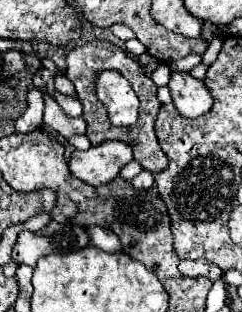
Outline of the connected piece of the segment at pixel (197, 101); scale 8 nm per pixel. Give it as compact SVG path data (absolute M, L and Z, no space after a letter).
M174 72L170 78L172 102L182 116L198 118L214 104L214 96L204 80L196 80L190 72Z

